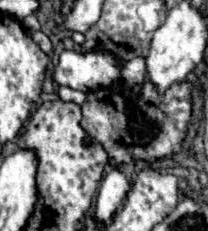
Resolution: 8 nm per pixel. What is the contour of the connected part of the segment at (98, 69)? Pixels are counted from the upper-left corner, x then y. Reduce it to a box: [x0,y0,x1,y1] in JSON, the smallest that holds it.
[55,50,121,92]

